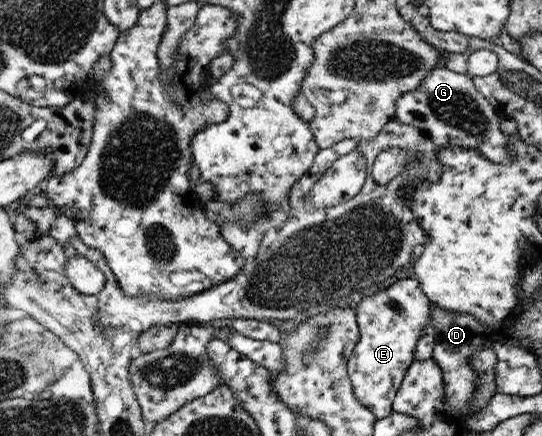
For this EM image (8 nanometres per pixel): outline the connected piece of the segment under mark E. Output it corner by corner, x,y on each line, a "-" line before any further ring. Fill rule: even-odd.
417,278
394,279
383,290
364,296
356,309
360,338
346,360
355,397
377,420
389,417
407,368
414,362
414,351
424,327
431,321
429,298

